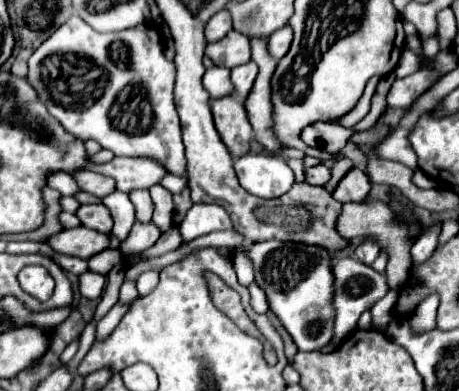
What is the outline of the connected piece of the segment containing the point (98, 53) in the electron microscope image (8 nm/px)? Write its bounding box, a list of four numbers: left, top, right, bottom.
[28,16,186,174]

